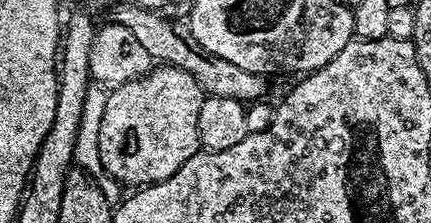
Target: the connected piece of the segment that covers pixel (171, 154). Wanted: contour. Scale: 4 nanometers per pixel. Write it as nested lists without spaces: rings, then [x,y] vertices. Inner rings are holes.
[[[160,64],[146,77],[138,77],[124,85],[116,85],[108,92],[105,115],[101,115],[101,135],[97,143],[101,151],[100,166],[115,181],[130,187],[155,185],[169,179],[194,153],[200,152],[197,115],[204,99],[203,88],[186,68]]]

